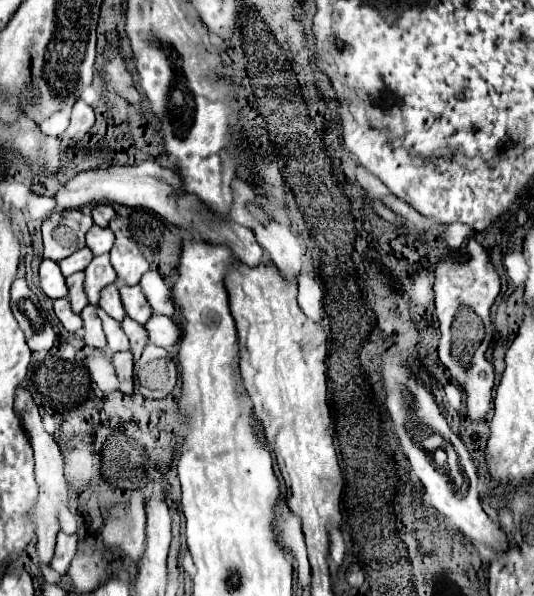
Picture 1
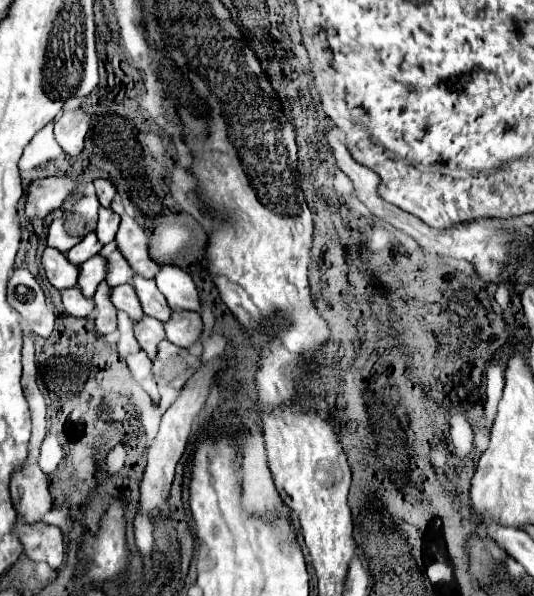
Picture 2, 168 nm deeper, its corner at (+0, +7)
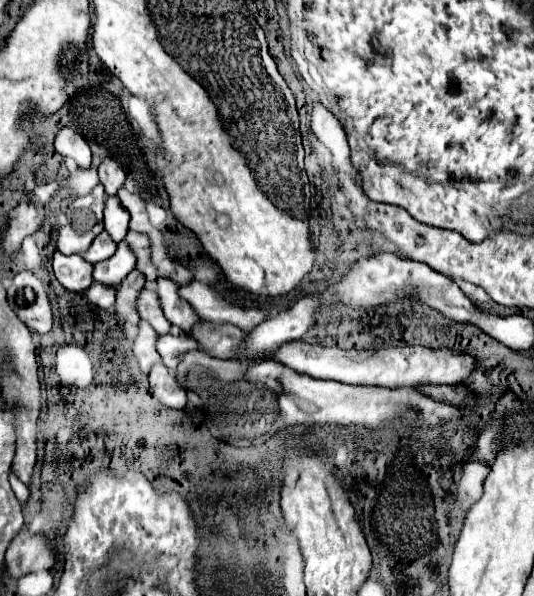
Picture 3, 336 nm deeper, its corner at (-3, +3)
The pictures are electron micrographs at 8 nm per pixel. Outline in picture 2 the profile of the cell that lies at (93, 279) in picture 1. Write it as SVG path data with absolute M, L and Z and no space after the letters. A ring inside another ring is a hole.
M115 241L107 243L107 245L99 251L99 255L107 261L107 275L105 275L105 283L107 283L109 287L123 285L123 283L131 281L131 277L133 277L135 273L131 271L129 263L127 263L127 261L123 259L123 255L119 253Z

